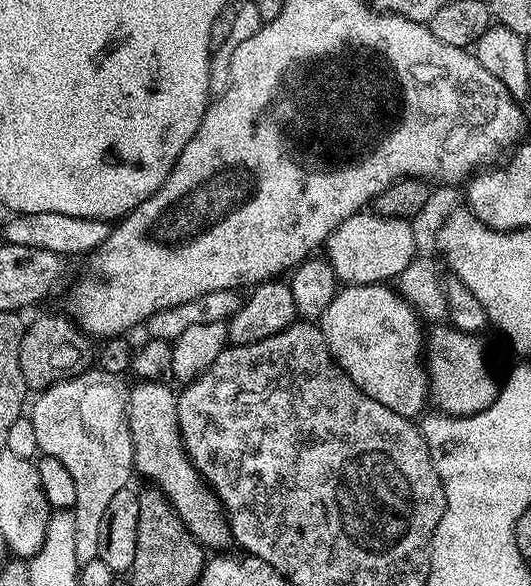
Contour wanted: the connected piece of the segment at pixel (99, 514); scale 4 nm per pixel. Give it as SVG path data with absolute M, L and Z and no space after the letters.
M90 367L77 377L68 377L66 381L57 381L53 385L48 385L46 389L40 390L40 392L34 396L37 398L35 398L34 401L32 398L31 401L33 413L30 412L28 414L29 422L35 427L35 443L37 444L38 450L46 457L59 459L59 463L63 463L63 467L67 467L67 472L70 473L71 479L75 479L75 503L73 504L72 512L75 519L75 555L77 556L78 566L86 565L88 561L97 557L99 526L103 523L103 514L107 512L107 503L111 503L112 497L130 484L129 476L134 476L135 473L131 431L128 429L128 411L126 409L127 393L124 388L121 390L120 387L116 385L116 381L119 381L118 374L106 373L105 370L100 367Z

